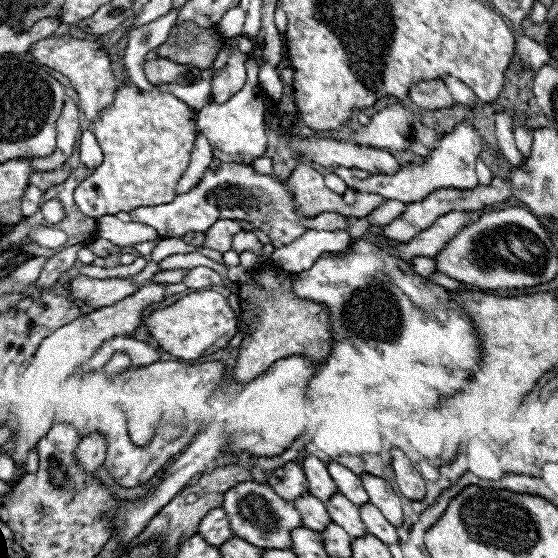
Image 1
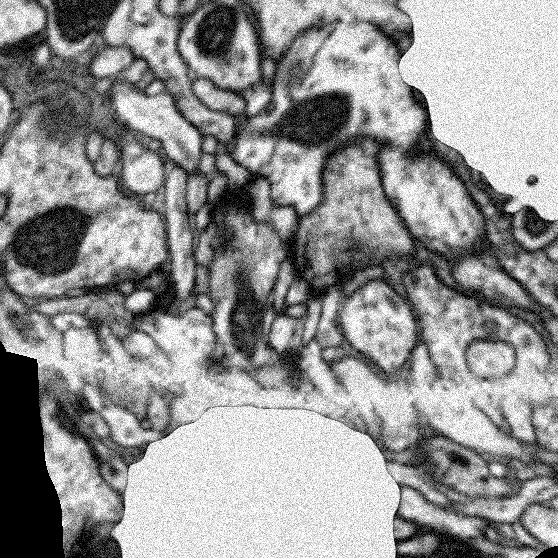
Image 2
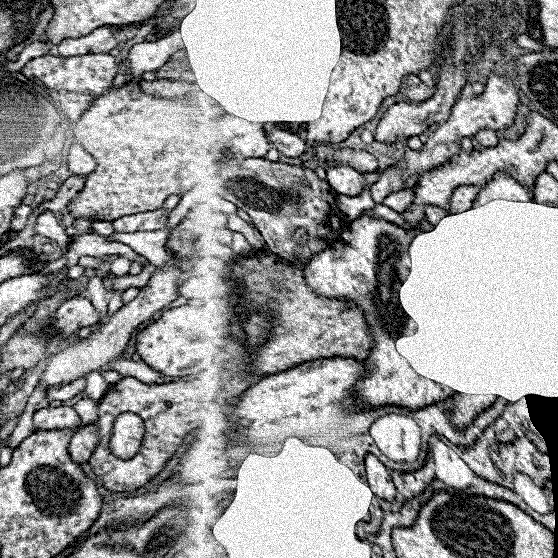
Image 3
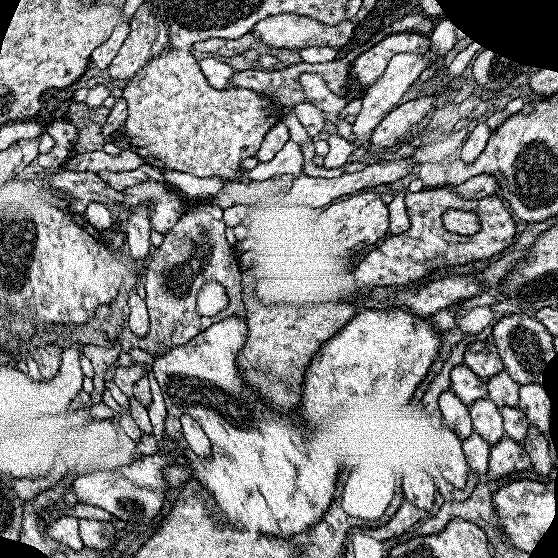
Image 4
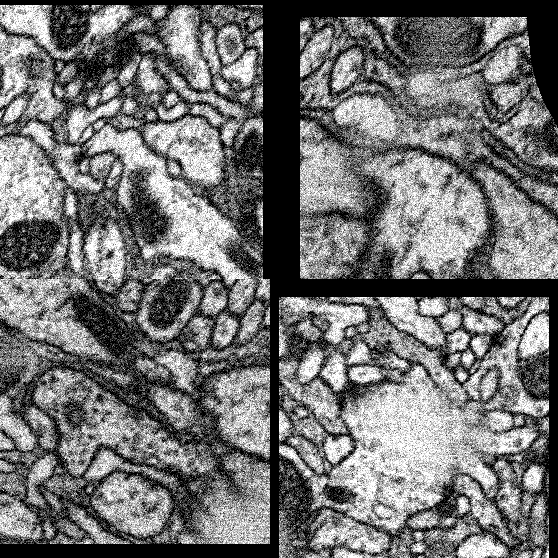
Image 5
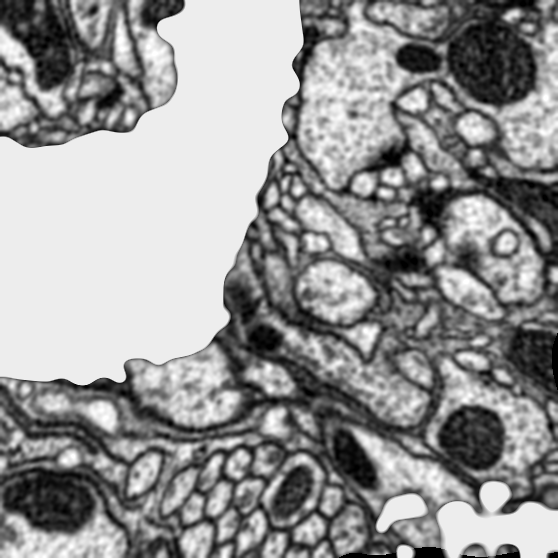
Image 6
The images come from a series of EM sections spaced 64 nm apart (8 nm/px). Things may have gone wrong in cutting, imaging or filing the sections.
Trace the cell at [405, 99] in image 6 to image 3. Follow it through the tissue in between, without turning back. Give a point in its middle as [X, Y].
[82, 164]

